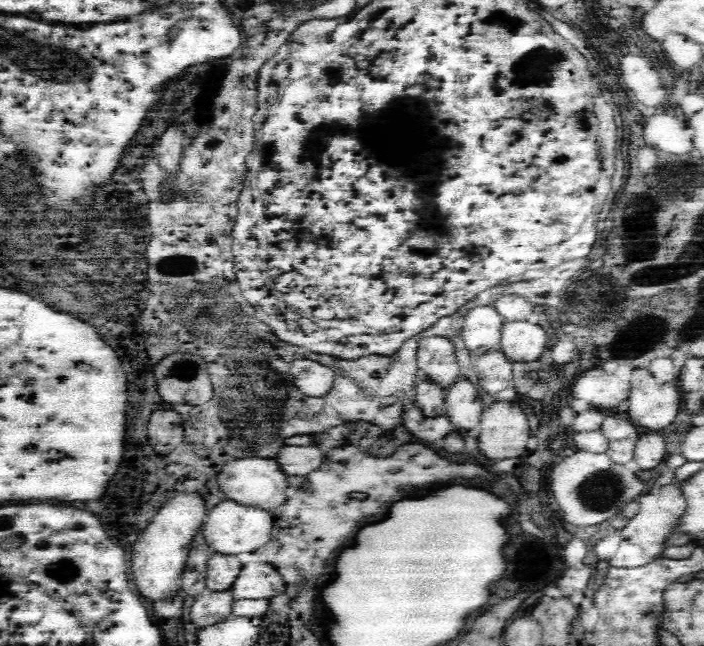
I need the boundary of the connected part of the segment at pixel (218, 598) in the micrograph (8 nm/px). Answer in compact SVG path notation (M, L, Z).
M212 592L196 598L190 618L196 626L206 628L228 620L234 614L234 598L230 592Z

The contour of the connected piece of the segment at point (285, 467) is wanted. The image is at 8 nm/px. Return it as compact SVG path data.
M284 446L278 454L278 464L286 476L306 476L324 460L324 452L312 446Z

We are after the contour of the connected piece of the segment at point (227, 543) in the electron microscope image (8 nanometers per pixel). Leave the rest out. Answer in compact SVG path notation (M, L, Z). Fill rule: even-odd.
M224 500L220 506L216 506L208 514L208 522L202 526L202 532L206 536L208 546L214 552L220 554L242 554L242 552L254 552L260 546L268 544L272 534L272 522L276 522L276 516L270 516L270 512L264 512L260 508L248 508L242 504L236 504L232 500Z

